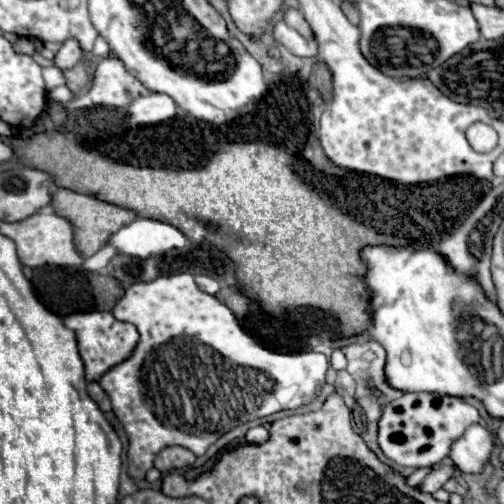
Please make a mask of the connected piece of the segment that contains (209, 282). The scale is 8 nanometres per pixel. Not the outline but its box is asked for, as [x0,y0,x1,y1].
[196,276,220,294]

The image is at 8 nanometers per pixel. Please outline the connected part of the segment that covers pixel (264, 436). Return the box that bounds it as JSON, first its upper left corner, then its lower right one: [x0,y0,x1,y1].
[246,426,270,444]

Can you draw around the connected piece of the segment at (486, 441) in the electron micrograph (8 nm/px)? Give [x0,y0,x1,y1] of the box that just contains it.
[450,424,494,472]

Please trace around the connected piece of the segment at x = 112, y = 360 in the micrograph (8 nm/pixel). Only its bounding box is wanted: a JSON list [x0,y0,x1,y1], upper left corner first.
[64,312,138,382]

